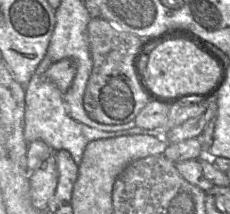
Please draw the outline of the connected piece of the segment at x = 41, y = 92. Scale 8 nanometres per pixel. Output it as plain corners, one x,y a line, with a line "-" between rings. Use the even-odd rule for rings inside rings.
46,55
37,66
30,82
25,87
24,138
28,144
35,140
42,140
55,152
67,150
79,166
86,146
95,140
127,135
151,135
158,139
166,139
165,133
168,132
166,131
166,125
155,129
135,127
129,130
105,132
73,120
67,113
64,94
45,76
47,69
52,63
53,61
50,57

